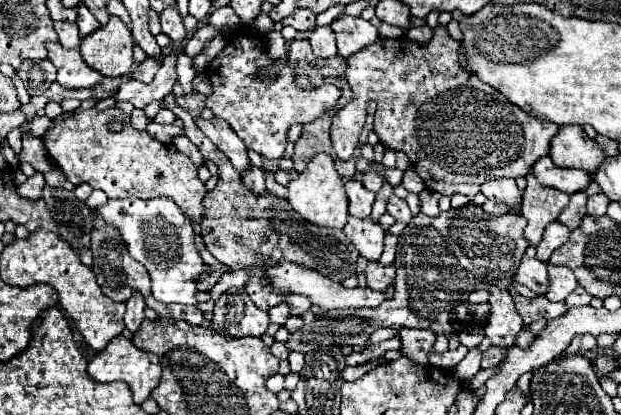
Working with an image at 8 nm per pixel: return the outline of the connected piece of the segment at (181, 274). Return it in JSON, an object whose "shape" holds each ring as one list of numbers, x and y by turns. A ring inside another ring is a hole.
{"shape":[[170,197,158,199,110,199,106,205,98,207,98,213,106,223,120,229,130,255,140,261,152,279,152,295,162,303,182,303,198,305,196,299,196,277,200,275,204,261,194,247,194,227,180,207,174,205]]}

